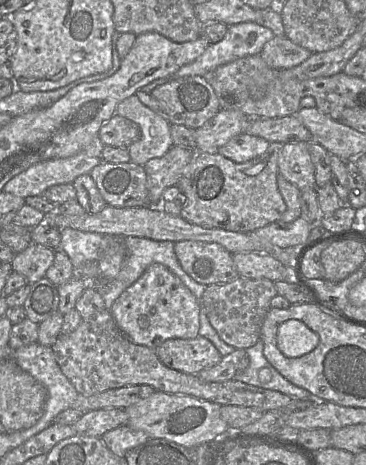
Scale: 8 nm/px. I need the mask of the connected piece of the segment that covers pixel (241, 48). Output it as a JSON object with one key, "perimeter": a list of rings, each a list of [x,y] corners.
{"perimeter":[[[244,22],[244,23],[230,25],[227,28],[225,37],[217,43],[208,44],[204,52],[194,61],[192,61],[189,64],[183,65],[175,73],[167,77],[163,77],[163,78],[152,81],[148,85],[145,85],[141,90],[147,93],[151,93],[156,87],[173,79],[177,79],[177,78],[181,78],[185,76],[203,76],[204,77],[204,75],[207,72],[215,69],[216,67],[220,65],[224,65],[226,63],[232,62],[234,60],[237,60],[239,58],[243,58],[246,56],[260,54],[263,49],[263,46],[269,40],[271,40],[274,36],[275,35],[269,28],[264,27],[258,23]]]}

